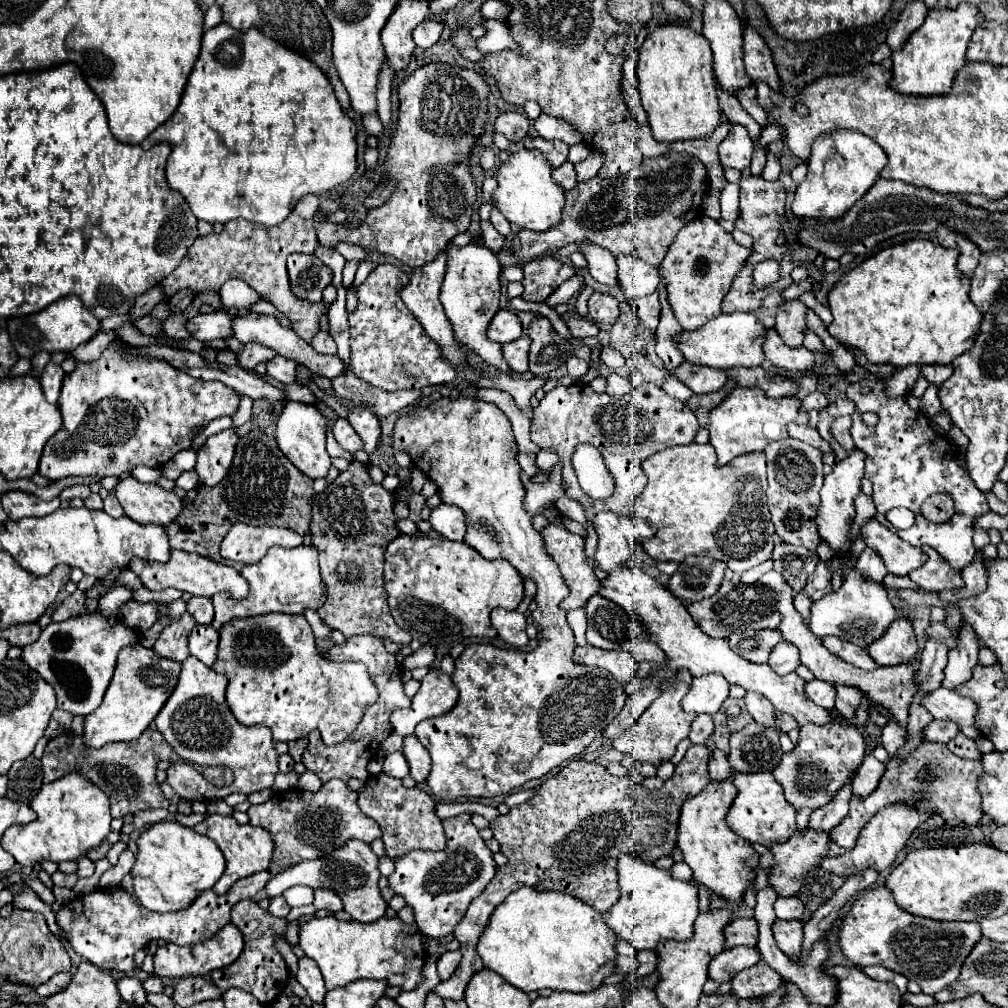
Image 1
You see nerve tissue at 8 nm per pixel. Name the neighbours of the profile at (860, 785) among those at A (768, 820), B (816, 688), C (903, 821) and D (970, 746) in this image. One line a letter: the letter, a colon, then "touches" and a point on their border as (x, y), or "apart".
A: apart
B: apart
C: apart
D: apart

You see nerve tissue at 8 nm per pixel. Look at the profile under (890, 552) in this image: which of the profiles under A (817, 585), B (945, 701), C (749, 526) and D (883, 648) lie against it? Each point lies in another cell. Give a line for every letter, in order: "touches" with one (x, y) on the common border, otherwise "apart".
A: apart
B: apart
C: apart
D: apart

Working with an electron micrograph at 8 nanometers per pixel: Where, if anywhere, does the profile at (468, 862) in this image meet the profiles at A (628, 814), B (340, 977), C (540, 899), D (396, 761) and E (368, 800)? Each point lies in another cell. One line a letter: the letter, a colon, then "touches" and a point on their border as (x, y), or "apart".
A: touches (473, 899)
B: touches (418, 928)
C: apart
D: apart
E: touches (429, 850)

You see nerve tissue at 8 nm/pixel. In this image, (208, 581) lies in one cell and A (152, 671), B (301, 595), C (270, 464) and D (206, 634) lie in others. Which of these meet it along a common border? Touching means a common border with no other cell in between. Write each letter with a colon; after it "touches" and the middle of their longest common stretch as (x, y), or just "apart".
A: apart
B: touches (230, 596)
C: touches (193, 553)
D: apart

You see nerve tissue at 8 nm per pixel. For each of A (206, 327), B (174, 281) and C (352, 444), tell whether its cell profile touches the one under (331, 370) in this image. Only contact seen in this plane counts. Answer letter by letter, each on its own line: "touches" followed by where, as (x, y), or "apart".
A: touches (231, 326)
B: touches (299, 336)
C: apart

